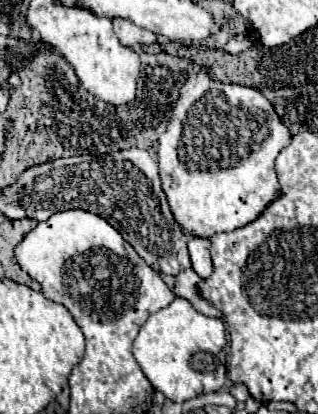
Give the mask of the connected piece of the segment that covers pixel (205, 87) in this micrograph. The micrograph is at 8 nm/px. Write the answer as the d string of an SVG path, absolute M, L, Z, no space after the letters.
M200 68L182 86L180 100L174 106L174 116L158 144L162 190L180 228L188 236L210 238L218 232L232 232L256 220L258 214L280 194L274 160L288 142L288 128L258 90L214 82L208 72Z

